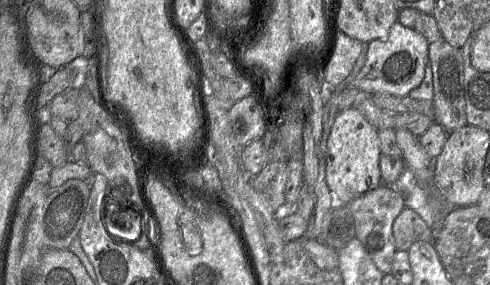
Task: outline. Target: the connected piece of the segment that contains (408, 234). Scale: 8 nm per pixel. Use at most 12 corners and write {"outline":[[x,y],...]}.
{"outline":[[404,207],[392,226],[396,250],[434,241],[434,231]]}

